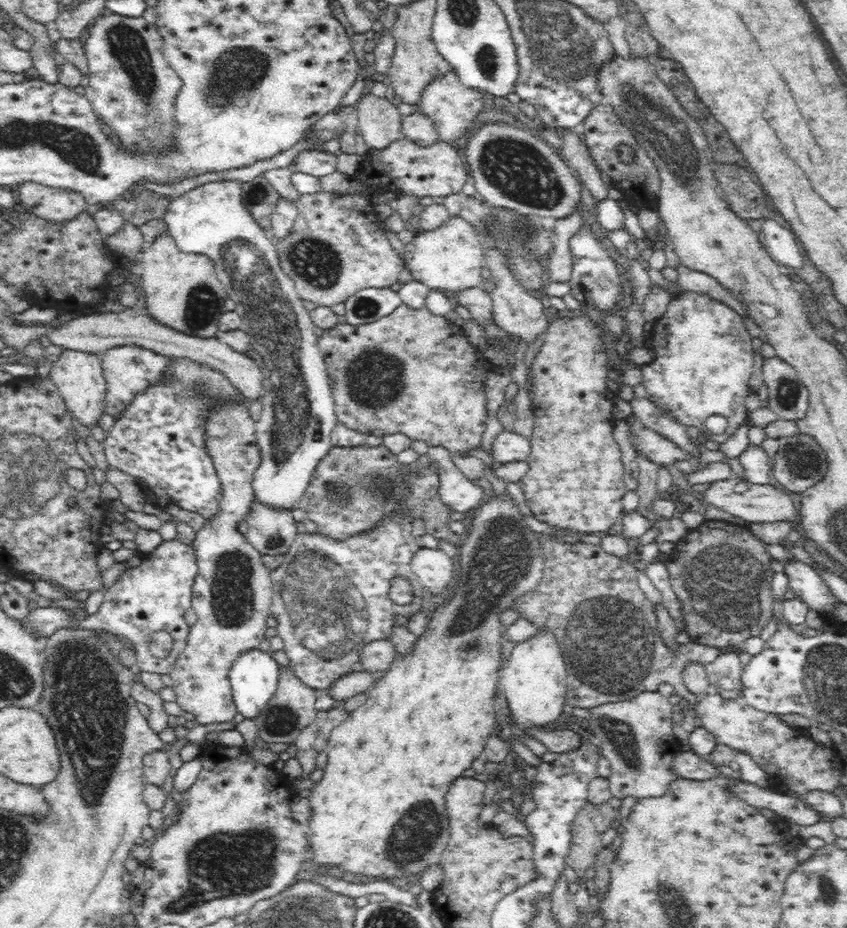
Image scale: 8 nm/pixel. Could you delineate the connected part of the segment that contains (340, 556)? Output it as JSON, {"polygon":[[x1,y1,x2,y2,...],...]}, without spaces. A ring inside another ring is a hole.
{"polygon":[[386,518,382,520,372,532,364,532,364,534,356,534,344,542,338,542,337,540,332,540,323,534,317,533,300,533,296,537,295,542,292,544,290,550,284,553,283,562,278,568,270,570,270,578,274,581,272,586,272,604,270,605,270,613,275,616,277,625,275,626,277,635,283,641,283,651,285,652,287,659,289,660,289,670,307,687,312,689,312,691,320,691,325,689,330,689,336,680,342,678,346,674,351,672,353,664,360,663,361,655,366,645,370,641,376,640,390,640,392,636,392,630,399,626,398,623,394,621,396,616,404,616,404,618,412,618,416,614,422,614,424,610,424,604,422,604,422,591,424,588,419,584,417,576,411,568,411,562,414,554,420,550,419,543,416,538,412,536,412,522,409,522,407,518],[393,576,404,576,410,579,410,583,415,590,415,601,411,605,398,605,392,602,388,598,387,592,389,587,390,579]]}

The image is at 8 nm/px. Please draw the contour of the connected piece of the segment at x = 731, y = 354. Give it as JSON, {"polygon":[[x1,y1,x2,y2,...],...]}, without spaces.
{"polygon":[[684,291,677,299,671,300,666,313,652,325,649,336,649,347,653,351,653,361,650,364,639,365,641,385,646,396,667,418,675,420,681,426,699,428,704,432,706,418,710,416,724,416,728,428,723,433,714,433,709,438,712,442,722,445,745,424,748,414,747,399,750,395,750,378,754,376,754,339,744,325,745,317,736,315,732,309,724,307,722,303,712,299]]}

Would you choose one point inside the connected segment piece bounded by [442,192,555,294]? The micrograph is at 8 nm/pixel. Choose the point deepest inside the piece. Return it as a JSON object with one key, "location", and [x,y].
{"location":[511,235]}

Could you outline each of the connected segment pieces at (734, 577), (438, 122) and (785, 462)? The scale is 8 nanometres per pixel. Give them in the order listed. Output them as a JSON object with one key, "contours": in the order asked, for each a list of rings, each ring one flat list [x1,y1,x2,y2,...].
{"contours":[[[716,520,704,522,674,543,665,565,672,588,682,604,684,631,689,634,692,643,712,646,718,650,741,649,748,638,760,636,768,621,774,619,772,608,776,608,776,604,772,603,772,578,776,568,764,544,746,526]],[[453,71,444,76,438,76,436,80,432,80,431,84,428,84,427,88,424,88,421,109,422,113,430,119,439,141,460,146,473,131,477,130,476,118,478,114,484,112,487,96,488,94,482,89,464,85]],[[798,434,777,439,779,450,773,456,771,476,779,482,779,486,787,492,800,493,809,486,816,484,827,469,825,452,810,436]]]}

